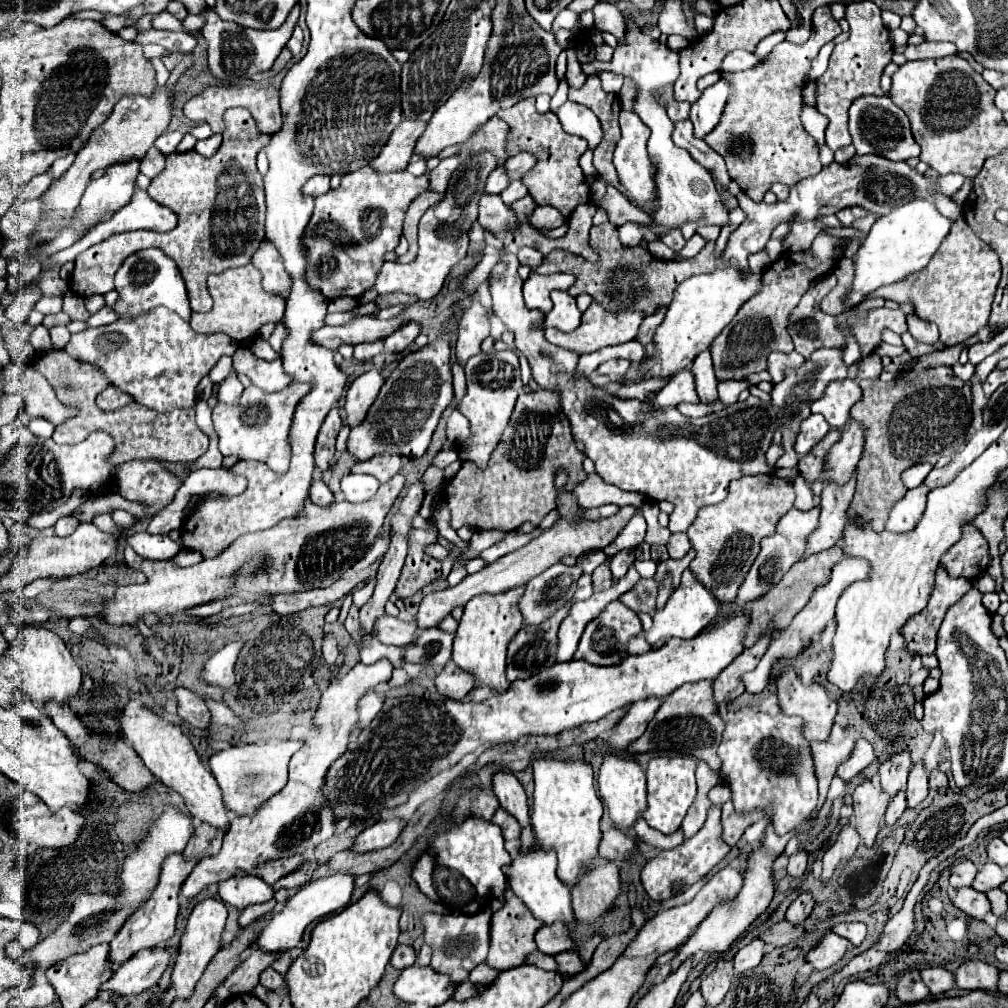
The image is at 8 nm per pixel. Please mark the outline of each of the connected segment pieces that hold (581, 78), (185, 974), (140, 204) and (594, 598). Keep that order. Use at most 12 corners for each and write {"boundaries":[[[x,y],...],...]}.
{"boundaries":[[[568,48],[566,80],[574,88],[584,86],[586,76],[574,48]],[[198,902],[172,972],[172,996],[192,996],[220,950],[228,910]],[[144,190],[112,220],[42,261],[42,270],[74,260],[104,238],[130,230],[170,232],[178,218]],[[630,568],[608,590],[572,604],[558,630],[556,662],[572,660],[590,620],[634,588],[642,576]]]}

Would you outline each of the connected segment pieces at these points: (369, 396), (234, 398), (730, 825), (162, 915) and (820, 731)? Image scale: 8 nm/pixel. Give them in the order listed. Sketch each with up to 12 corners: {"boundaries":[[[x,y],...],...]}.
{"boundaries":[[[372,364],[346,392],[346,424],[356,426],[376,400],[384,370]],[[236,376],[222,382],[218,402],[236,404],[244,386]],[[722,806],[722,840],[734,846],[762,812],[738,816],[734,806]],[[168,856],[150,900],[110,942],[110,962],[174,936],[178,892],[196,866]],[[792,668],[778,680],[786,716],[800,716],[806,738],[828,740],[836,700],[804,684]]]}

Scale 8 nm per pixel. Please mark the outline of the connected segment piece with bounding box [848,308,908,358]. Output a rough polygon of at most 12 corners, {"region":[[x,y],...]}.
{"region":[[874,308],[848,318],[862,358],[882,342],[882,330],[906,332],[902,310]]}

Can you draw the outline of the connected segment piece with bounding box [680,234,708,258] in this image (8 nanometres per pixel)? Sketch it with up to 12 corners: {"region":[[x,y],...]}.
{"region":[[694,234],[686,240],[680,254],[684,258],[696,256],[706,244],[706,238]]}

